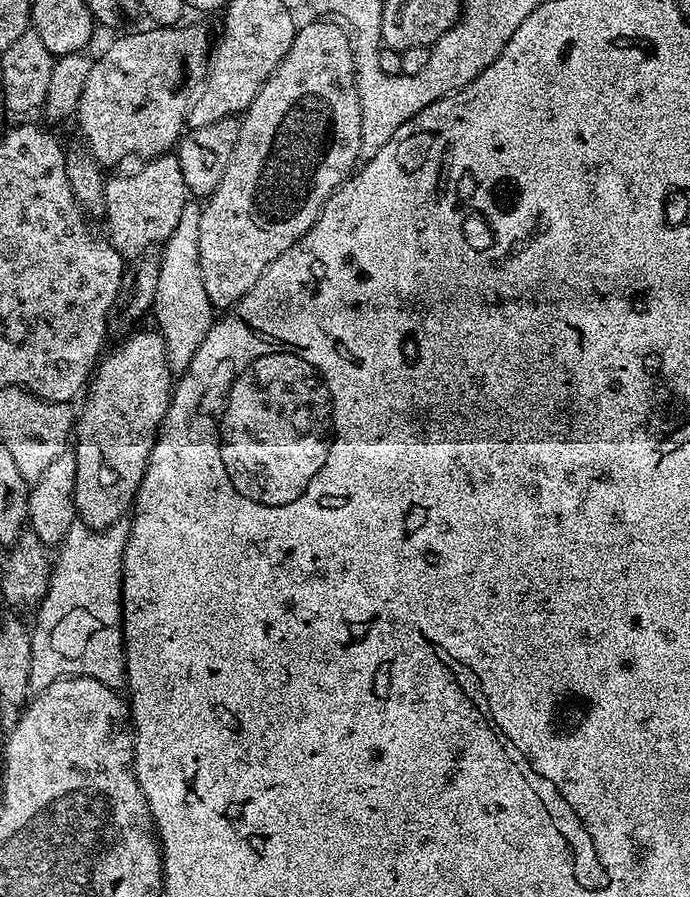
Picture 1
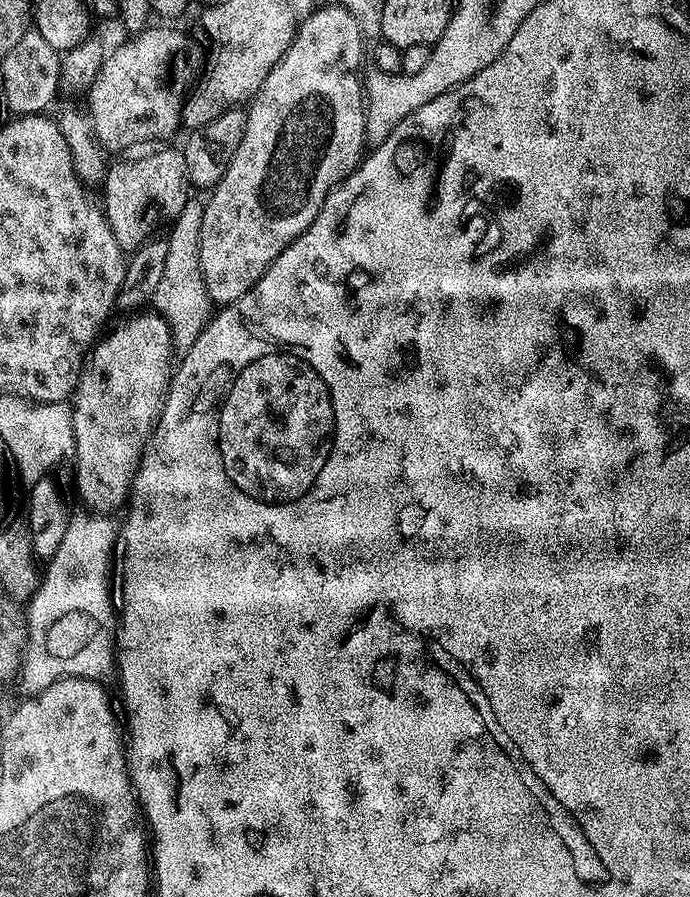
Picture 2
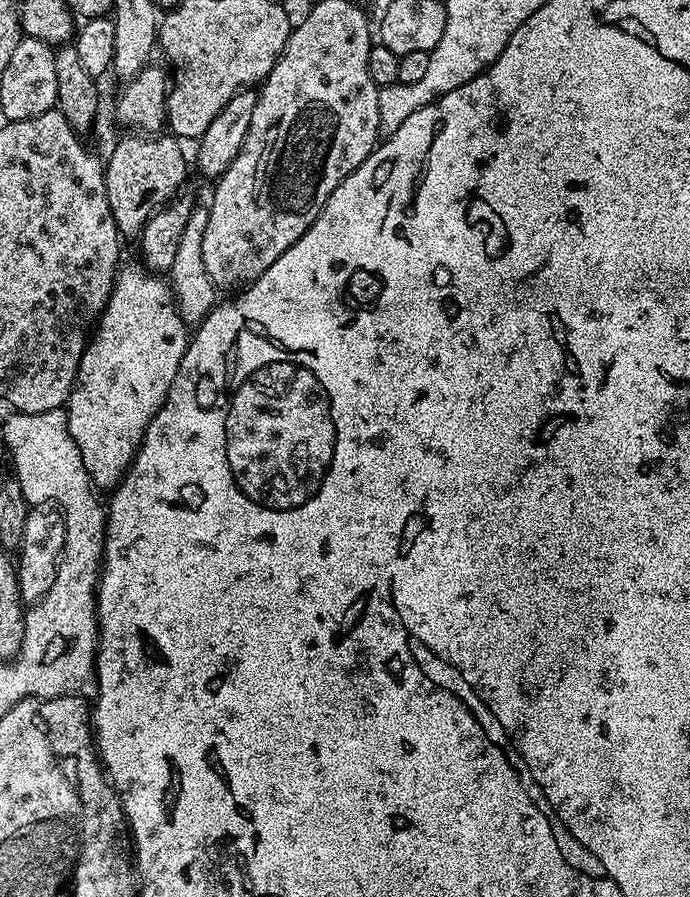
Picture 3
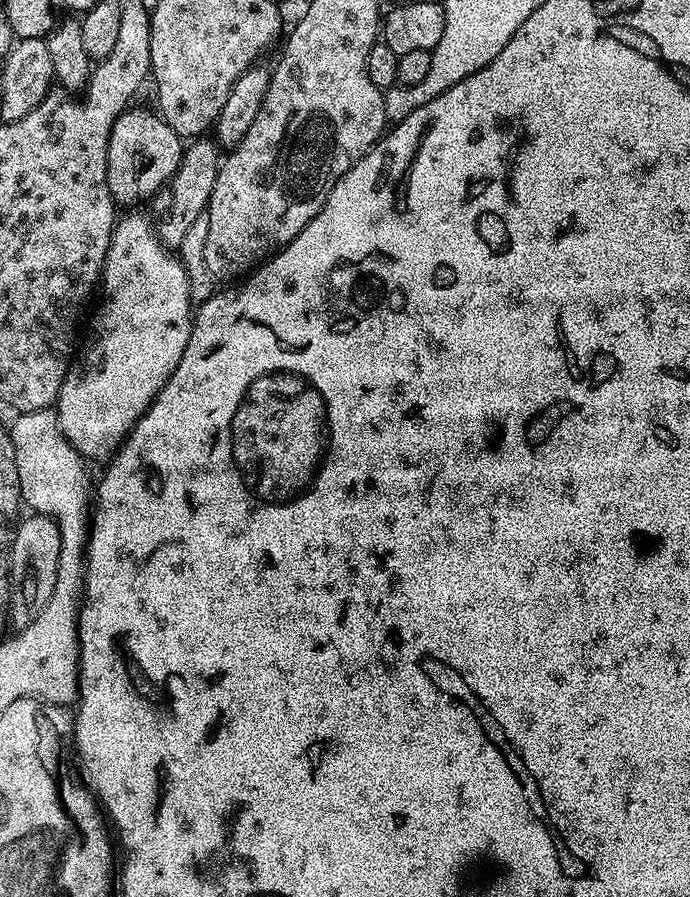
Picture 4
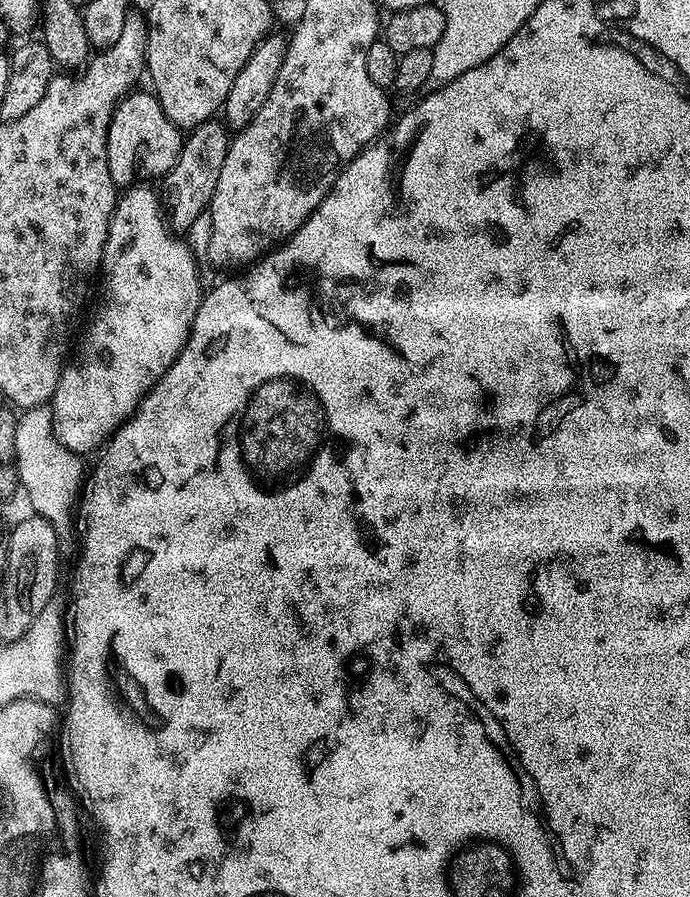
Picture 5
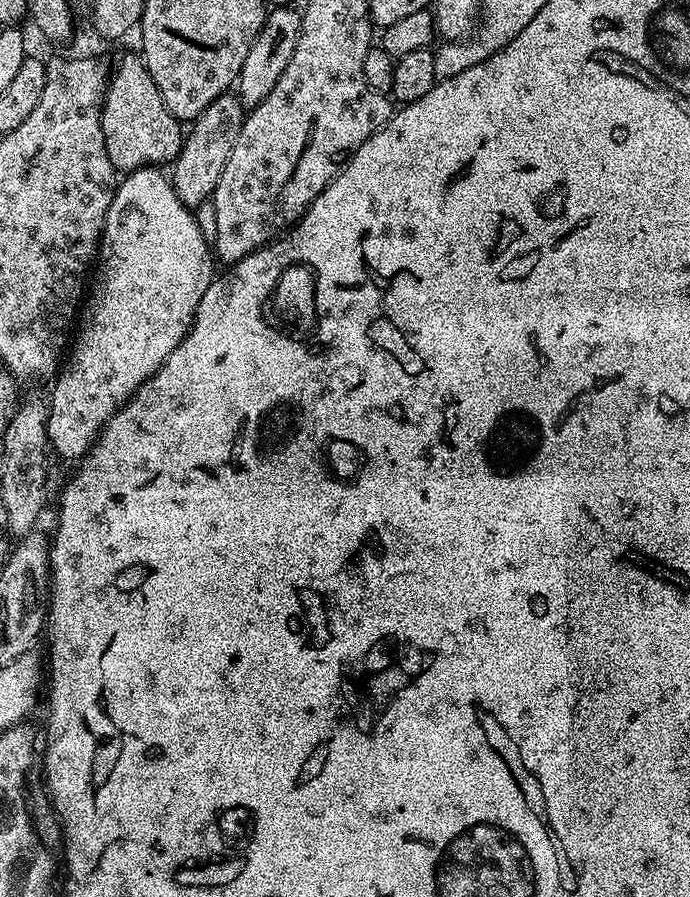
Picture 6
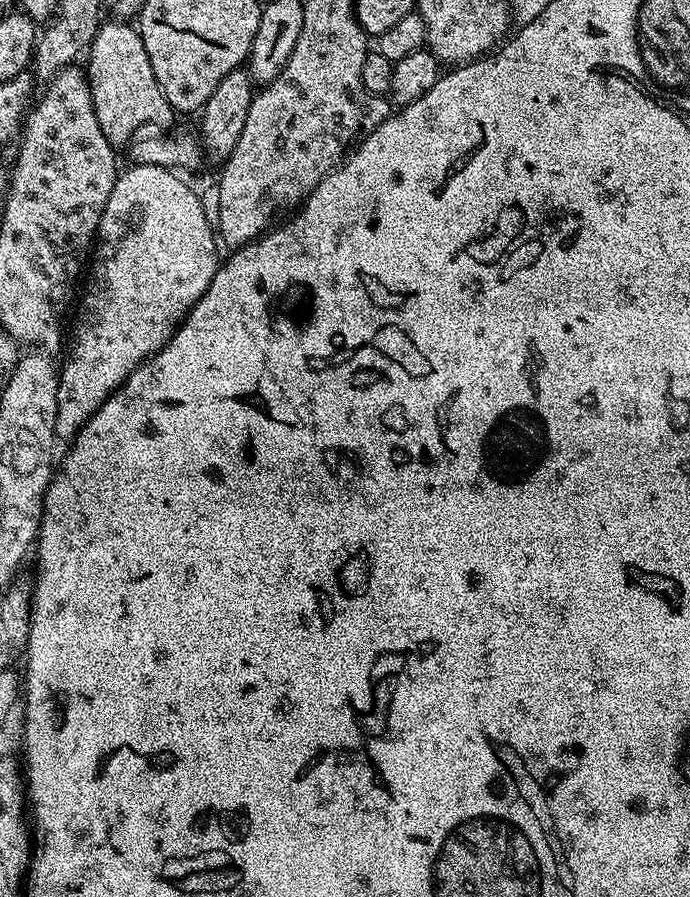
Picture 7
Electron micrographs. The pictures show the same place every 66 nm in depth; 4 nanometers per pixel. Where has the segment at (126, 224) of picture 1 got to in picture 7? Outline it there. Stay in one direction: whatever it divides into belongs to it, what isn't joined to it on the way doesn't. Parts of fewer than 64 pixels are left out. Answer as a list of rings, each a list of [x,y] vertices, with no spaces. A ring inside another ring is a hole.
[[[128,22],[110,23],[112,24],[101,23],[100,29],[96,31],[96,37],[86,49],[86,57],[88,56],[86,75],[92,91],[94,114],[98,114],[98,126],[102,126],[102,134],[106,134],[106,138],[113,146],[121,146],[120,144],[124,143],[127,145],[139,133],[136,131],[146,127],[147,124],[153,124],[156,127],[153,129],[156,130],[171,129],[174,110],[170,102],[166,102],[166,94],[162,94],[162,86],[158,86],[158,78],[154,78],[154,66],[150,66],[150,54],[146,54],[146,46],[139,31]]]

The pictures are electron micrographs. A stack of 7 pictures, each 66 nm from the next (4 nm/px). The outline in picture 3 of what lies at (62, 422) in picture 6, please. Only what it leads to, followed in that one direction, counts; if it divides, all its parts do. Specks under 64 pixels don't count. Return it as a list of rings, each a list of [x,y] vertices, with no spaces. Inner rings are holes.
[[[125,263],[123,267],[117,271],[116,285],[112,288],[108,304],[104,307],[103,312],[101,312],[98,317],[98,327],[91,333],[90,342],[85,343],[84,353],[82,354],[80,365],[76,371],[76,382],[72,386],[72,393],[69,394],[66,405],[70,434],[76,439],[78,454],[84,456],[86,474],[92,480],[93,485],[100,490],[103,490],[103,488],[105,488],[105,490],[115,488],[118,481],[124,476],[126,466],[132,463],[134,450],[140,447],[142,433],[148,429],[148,424],[154,418],[157,408],[162,407],[164,404],[165,395],[172,385],[172,377],[178,374],[181,355],[188,349],[188,342],[190,339],[189,329],[182,326],[180,312],[176,309],[175,303],[173,303],[174,297],[171,287],[166,286],[165,281],[163,284],[163,282],[160,281],[163,279],[158,278],[157,273],[155,272],[149,272],[143,263],[127,264],[128,263]]]

